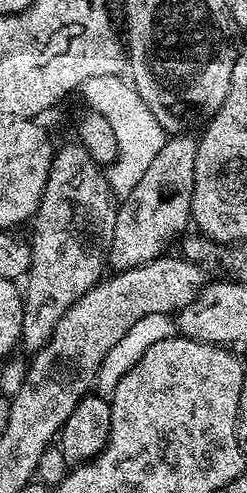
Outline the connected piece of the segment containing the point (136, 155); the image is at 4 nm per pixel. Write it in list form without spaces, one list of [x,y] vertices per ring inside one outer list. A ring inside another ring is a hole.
[[[113,75],[104,77],[100,81],[100,87],[102,87],[102,100],[99,101],[97,110],[108,121],[108,125],[116,129],[118,146],[118,159],[110,164],[108,178],[115,196],[121,197],[127,195],[132,189],[136,189],[136,181],[144,177],[148,165],[152,165],[152,160],[156,158],[156,153],[160,153],[168,136],[163,131],[160,121],[152,117],[152,109],[148,109],[148,105],[140,101],[140,93],[136,93],[133,83]]]

